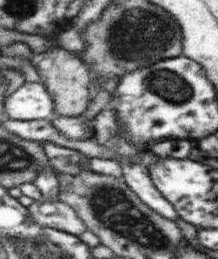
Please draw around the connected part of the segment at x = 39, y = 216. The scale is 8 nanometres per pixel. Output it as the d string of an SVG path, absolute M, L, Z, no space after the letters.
M40 199L27 208L32 221L42 227L57 228L76 236L88 230L76 211L58 199Z

